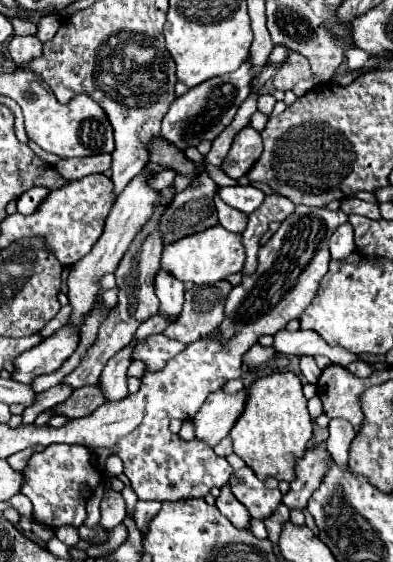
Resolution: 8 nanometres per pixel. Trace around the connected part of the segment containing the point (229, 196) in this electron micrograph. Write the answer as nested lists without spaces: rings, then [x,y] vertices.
[[[227,186],[227,188],[219,188],[219,198],[227,206],[233,206],[245,214],[251,214],[261,206],[263,192],[255,186],[231,186],[231,188]]]

